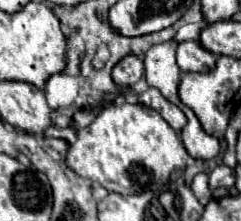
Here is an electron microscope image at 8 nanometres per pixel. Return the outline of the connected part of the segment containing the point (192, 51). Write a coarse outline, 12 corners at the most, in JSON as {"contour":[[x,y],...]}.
{"contour":[[200,41],[178,43],[182,73],[208,71],[216,55]]}

